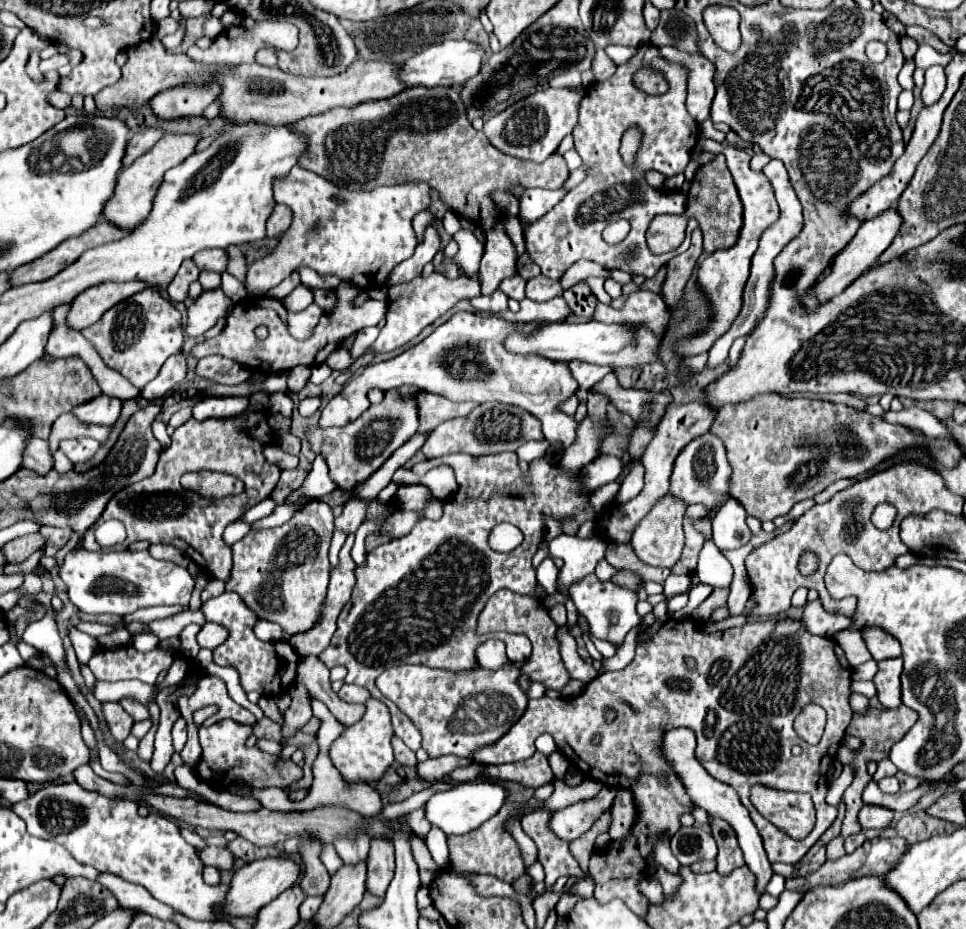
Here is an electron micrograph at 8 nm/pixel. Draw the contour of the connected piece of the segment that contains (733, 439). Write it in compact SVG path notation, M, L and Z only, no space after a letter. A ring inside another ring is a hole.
M780 394L756 396L754 400L742 404L722 406L710 432L720 436L728 448L728 462L732 468L730 496L738 500L744 510L760 522L788 514L796 502L812 498L828 484L840 478L854 478L858 474L864 474L880 464L884 458L896 454L898 450L914 446L920 440L904 426L888 424L878 416L870 416L844 404L808 398L786 398Z

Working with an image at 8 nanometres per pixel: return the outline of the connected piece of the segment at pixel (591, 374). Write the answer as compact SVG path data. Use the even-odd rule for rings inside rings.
M572 360L568 362L570 370L572 370L572 376L578 380L578 392L576 395L580 402L586 402L588 390L598 384L606 374L612 372L612 368L608 366L596 366L596 364L586 364L586 362L578 362L578 360Z

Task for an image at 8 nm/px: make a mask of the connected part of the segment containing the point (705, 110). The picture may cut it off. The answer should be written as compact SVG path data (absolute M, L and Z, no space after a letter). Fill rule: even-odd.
M674 46L660 48L662 58L682 64L688 70L688 112L700 124L710 118L710 104L714 100L714 64L702 54L688 54Z

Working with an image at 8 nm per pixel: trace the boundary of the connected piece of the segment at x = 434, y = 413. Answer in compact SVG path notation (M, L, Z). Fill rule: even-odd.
M420 392L418 396L414 396L414 402L418 404L418 432L422 432L422 436L430 436L436 424L458 416L468 416L476 408L474 402L450 402L428 392Z

